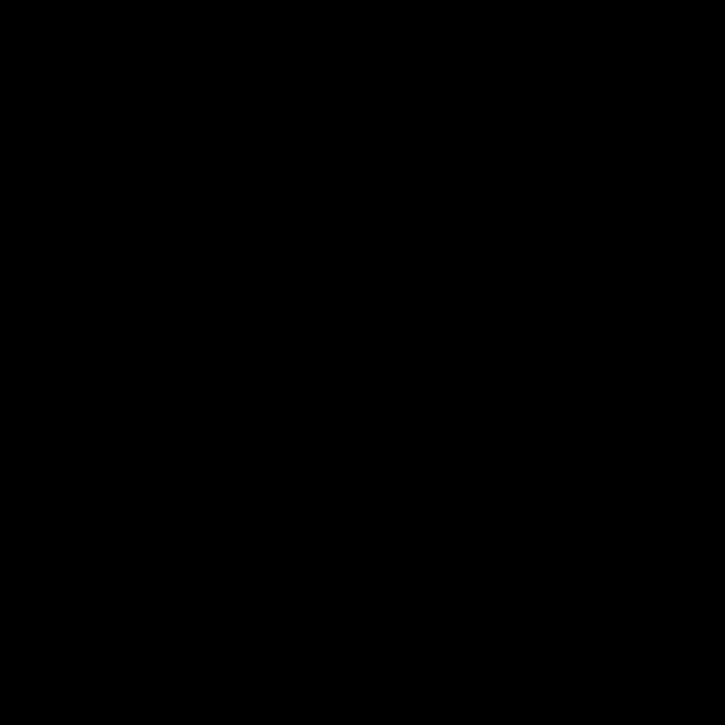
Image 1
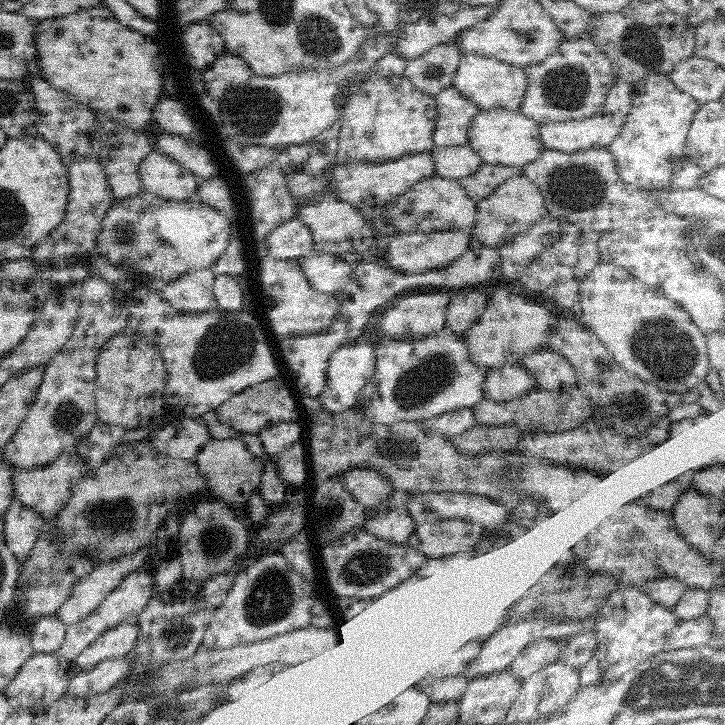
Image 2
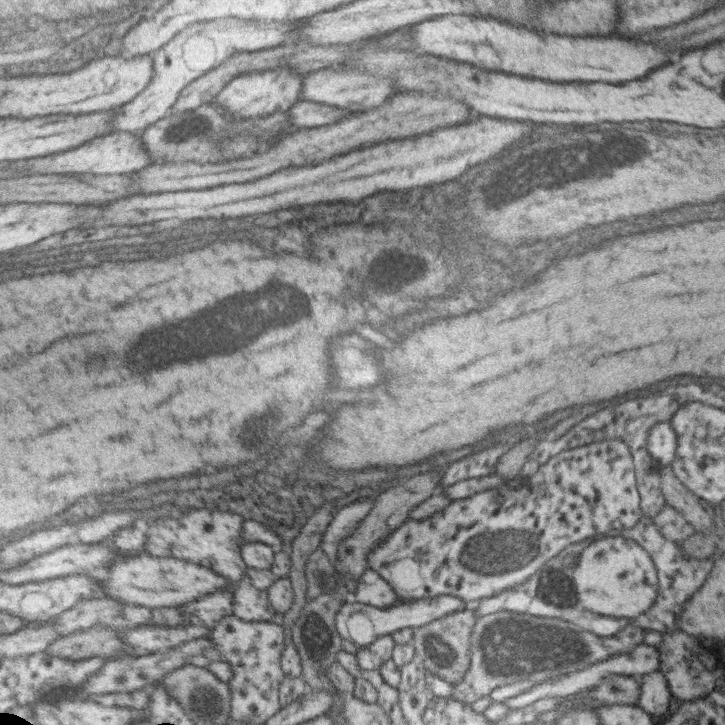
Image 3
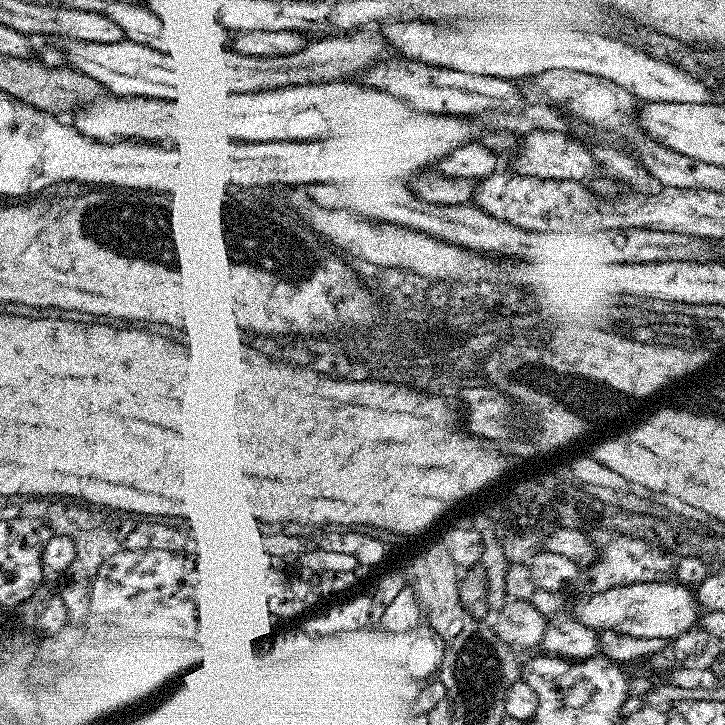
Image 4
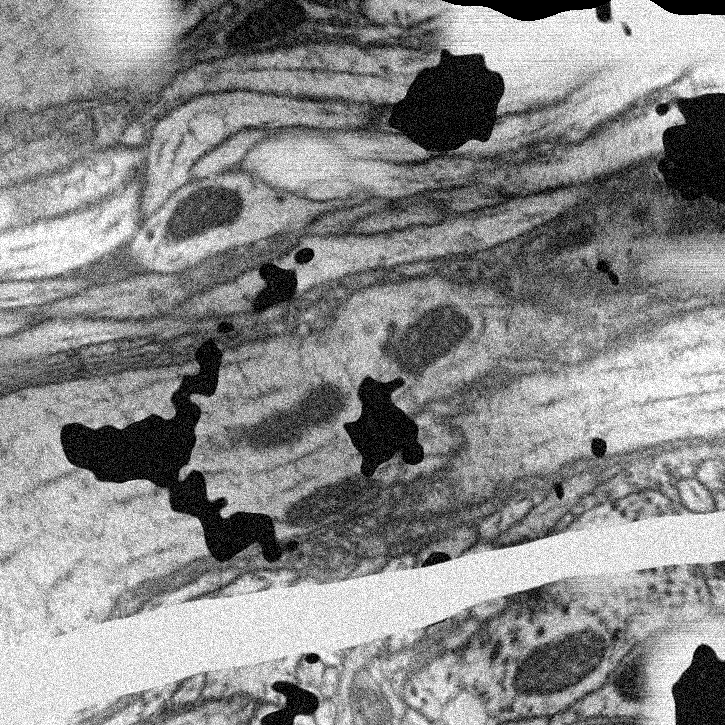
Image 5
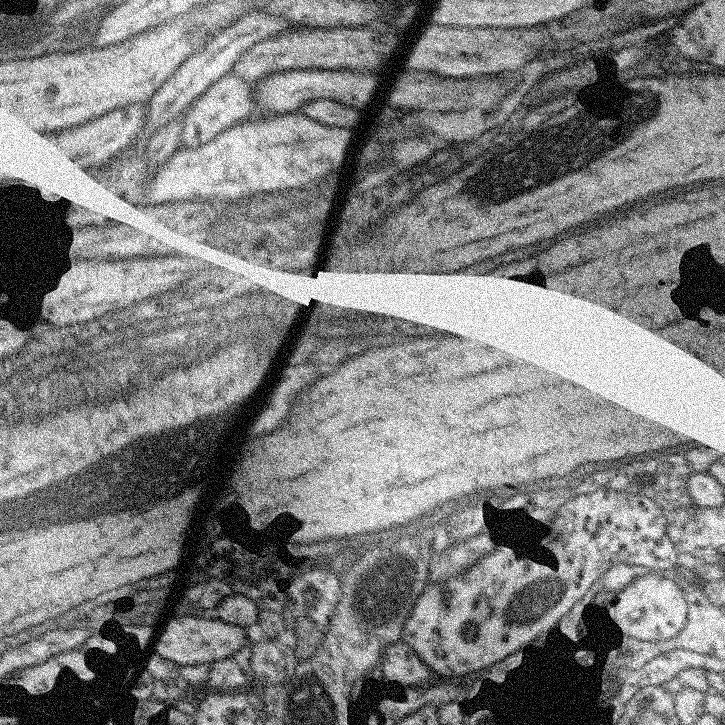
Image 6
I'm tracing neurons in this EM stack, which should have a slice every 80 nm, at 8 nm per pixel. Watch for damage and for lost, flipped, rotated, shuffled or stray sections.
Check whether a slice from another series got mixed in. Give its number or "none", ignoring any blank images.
2

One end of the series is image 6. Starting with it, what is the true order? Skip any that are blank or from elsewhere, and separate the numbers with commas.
6, 4, 3, 5

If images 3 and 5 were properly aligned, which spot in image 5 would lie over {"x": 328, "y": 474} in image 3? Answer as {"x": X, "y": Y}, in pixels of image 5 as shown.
{"x": 370, "y": 538}

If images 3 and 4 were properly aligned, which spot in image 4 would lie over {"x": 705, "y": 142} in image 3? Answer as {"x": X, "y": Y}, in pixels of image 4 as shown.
{"x": 18, "y": 220}

